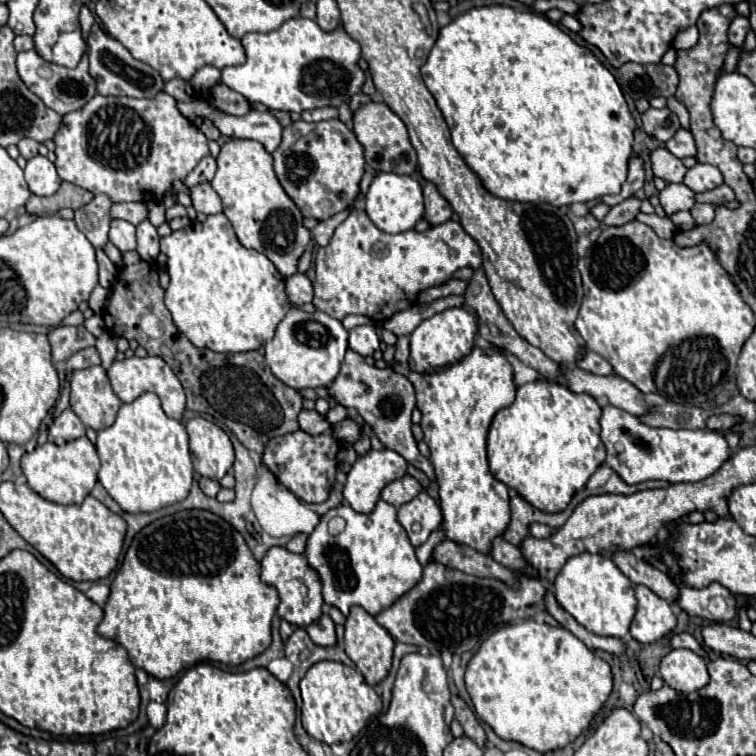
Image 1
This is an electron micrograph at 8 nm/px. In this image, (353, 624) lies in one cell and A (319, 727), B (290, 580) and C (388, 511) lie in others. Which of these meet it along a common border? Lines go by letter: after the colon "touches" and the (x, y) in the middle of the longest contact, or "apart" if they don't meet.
A: touches (363, 678)
B: apart
C: touches (363, 609)

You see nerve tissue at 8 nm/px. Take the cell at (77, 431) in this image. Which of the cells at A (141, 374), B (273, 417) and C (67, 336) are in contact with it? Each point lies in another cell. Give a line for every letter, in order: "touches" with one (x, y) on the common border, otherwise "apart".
A: apart
B: apart
C: apart

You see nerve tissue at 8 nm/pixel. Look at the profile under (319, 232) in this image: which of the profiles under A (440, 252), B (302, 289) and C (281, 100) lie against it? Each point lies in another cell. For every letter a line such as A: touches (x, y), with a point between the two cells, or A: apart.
A: touches (334, 229)
B: apart
C: apart

